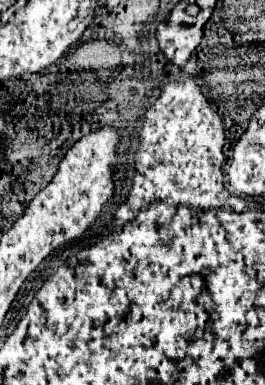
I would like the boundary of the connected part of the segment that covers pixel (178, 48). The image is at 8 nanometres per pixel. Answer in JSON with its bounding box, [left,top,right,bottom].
[157,23,203,67]

